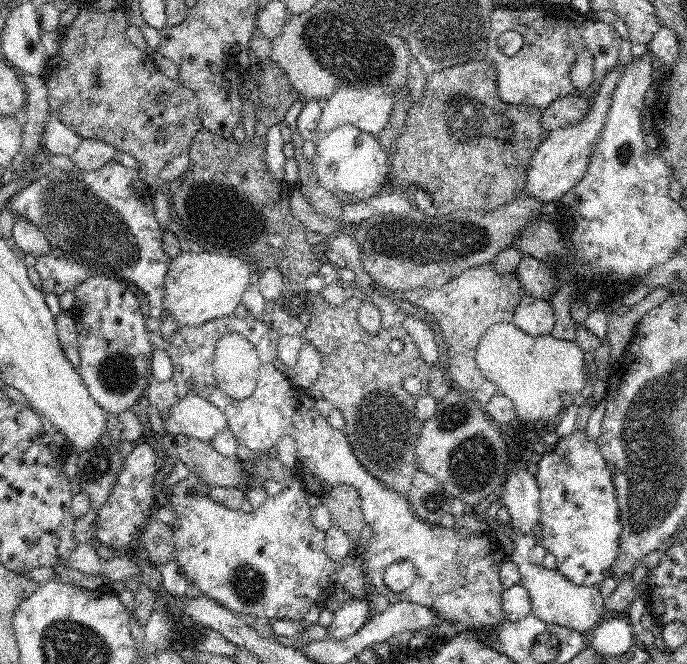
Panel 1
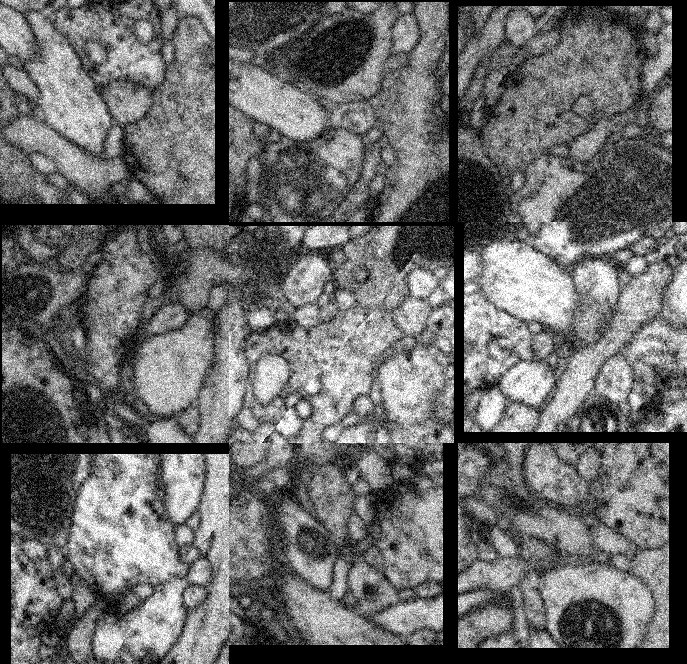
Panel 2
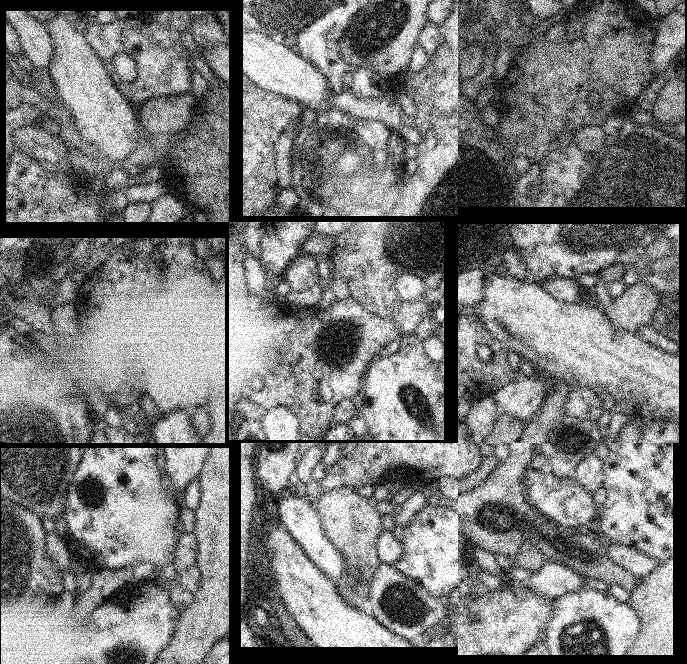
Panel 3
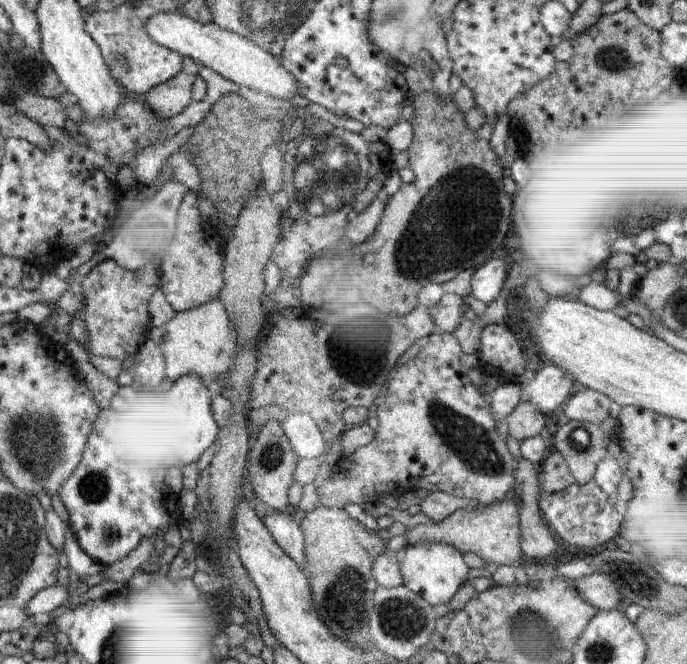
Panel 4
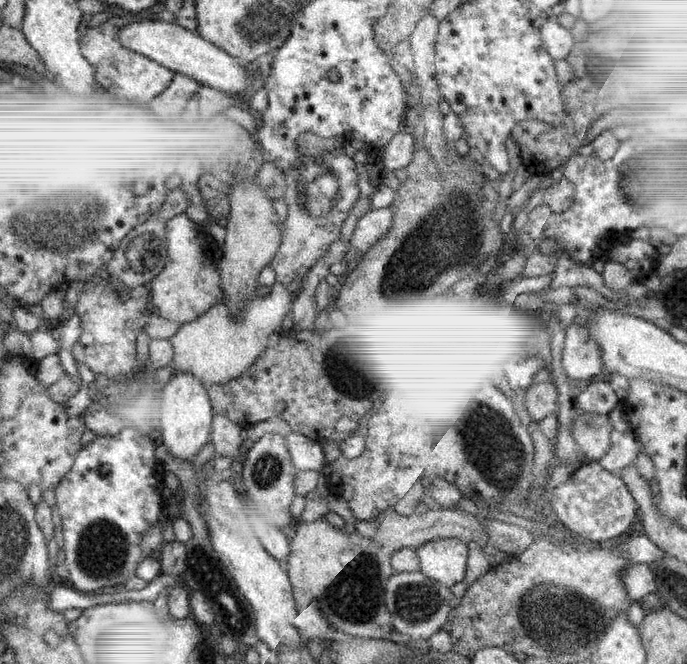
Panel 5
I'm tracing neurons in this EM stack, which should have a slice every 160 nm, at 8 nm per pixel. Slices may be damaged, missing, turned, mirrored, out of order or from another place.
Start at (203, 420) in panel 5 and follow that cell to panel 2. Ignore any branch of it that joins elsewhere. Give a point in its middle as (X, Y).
(184, 468)

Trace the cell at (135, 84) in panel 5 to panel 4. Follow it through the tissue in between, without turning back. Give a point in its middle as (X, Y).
(123, 31)

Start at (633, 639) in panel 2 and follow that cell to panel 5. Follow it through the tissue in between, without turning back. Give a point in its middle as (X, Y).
(620, 652)

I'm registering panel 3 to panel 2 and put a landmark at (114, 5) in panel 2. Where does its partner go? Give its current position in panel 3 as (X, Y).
(142, 22)

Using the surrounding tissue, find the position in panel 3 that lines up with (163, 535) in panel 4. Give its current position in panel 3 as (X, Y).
(164, 539)

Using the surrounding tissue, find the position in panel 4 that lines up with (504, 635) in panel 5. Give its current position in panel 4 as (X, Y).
(496, 649)

